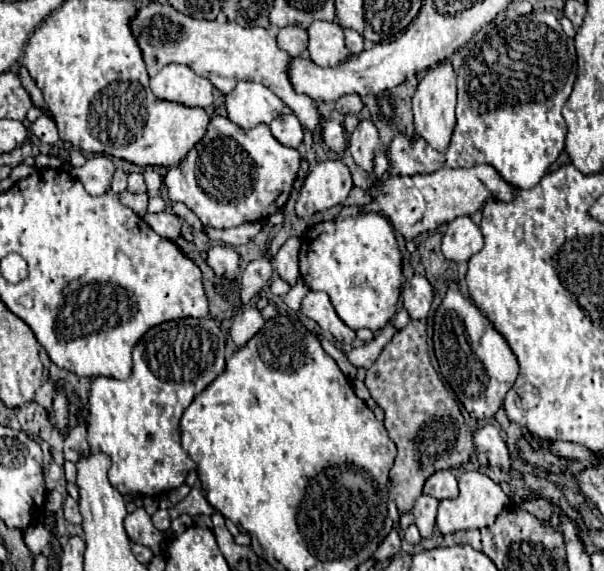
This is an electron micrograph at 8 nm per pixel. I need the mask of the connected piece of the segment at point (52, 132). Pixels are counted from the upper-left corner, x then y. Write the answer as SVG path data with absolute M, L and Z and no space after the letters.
M41 114L33 124L31 124L31 130L33 134L45 142L45 144L57 144L59 142L59 134L57 134L57 126L55 122L47 116L47 114Z

